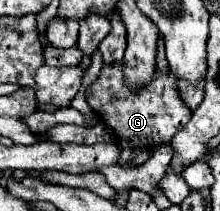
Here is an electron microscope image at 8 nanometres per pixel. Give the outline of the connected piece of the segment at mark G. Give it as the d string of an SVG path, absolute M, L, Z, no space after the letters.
M105 63L99 77L85 89L85 99L89 107L97 111L109 127L113 127L117 141L123 147L119 159L121 167L127 167L127 159L135 147L143 147L149 143L169 143L173 135L191 119L191 109L185 107L183 99L179 99L179 89L175 87L177 77L171 75L171 71L161 73L157 69L155 73L155 83L151 83L151 87L143 87L143 91L127 91L127 87L123 87L123 63Z

